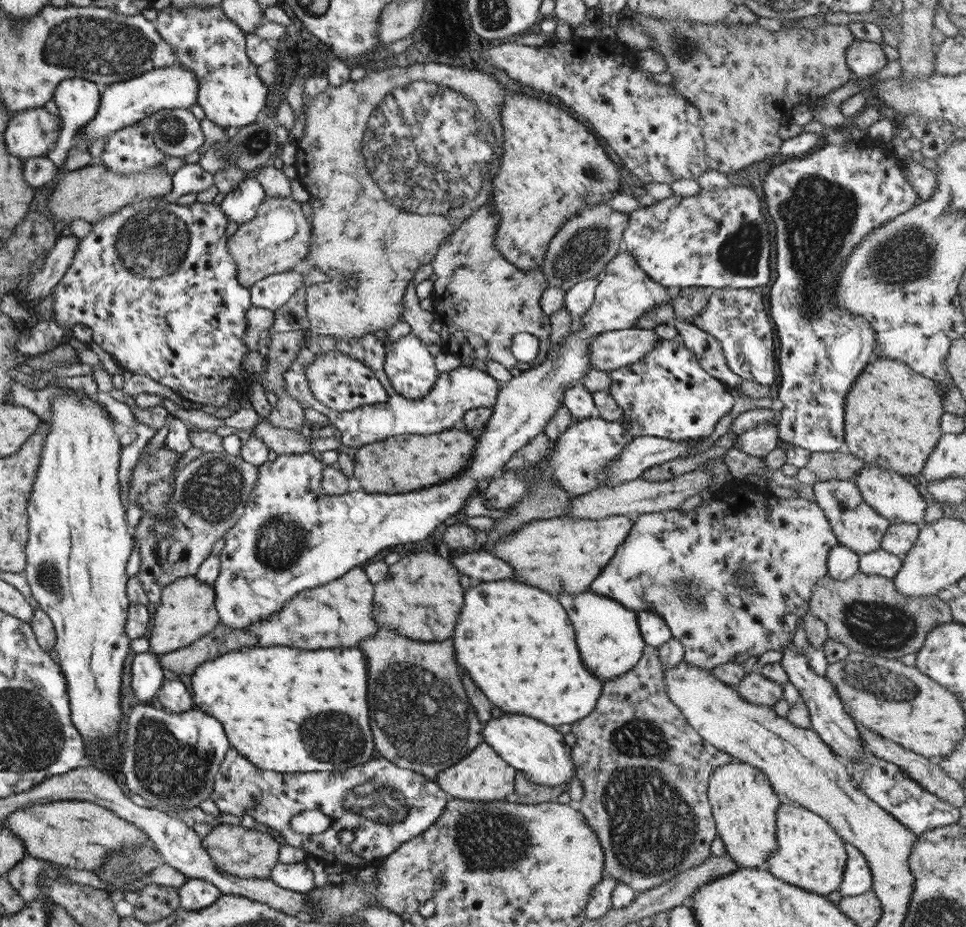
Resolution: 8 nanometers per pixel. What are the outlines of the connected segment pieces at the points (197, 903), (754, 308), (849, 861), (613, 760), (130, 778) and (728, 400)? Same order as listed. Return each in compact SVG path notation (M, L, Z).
M199 878L185 880L177 891L178 904L187 911L203 909L221 895L213 884Z
M729 287L714 289L707 299L705 308L699 316L691 320L703 333L713 336L720 345L722 356L727 368L742 380L758 382L763 386L769 386L775 378L775 360L773 360L773 330L771 322L767 318L767 312L763 307L761 295L753 289L732 289Z
M844 843L846 863L843 868L842 884L838 892L841 897L857 897L872 891L870 870L864 857L851 845Z
M645 645L641 657L639 657L637 663L629 671L623 673L623 675L613 677L609 681L605 681L602 684L601 692L595 706L593 706L593 710L585 718L570 724L570 733L575 737L575 744L573 744L570 750L571 762L575 764L575 778L579 780L583 793L583 796L575 805L575 809L582 812L586 824L592 829L592 832L595 833L595 837L598 839L602 854L604 855L604 875L615 880L615 882L625 884L634 892L639 893L671 881L680 874L679 872L687 870L688 867L699 866L710 856L710 844L716 837L716 833L710 804L706 797L709 774L715 768L729 764L732 757L705 742L689 726L689 723L685 720L683 714L679 712L679 709L671 703L667 693L665 693L663 668L661 662L659 662L658 649Z
M155 703L131 706L127 714L127 729L124 732L123 764L119 775L124 790L139 794L149 802L151 808L191 809L199 806L199 802L209 799L215 780L215 773L230 747L221 724L207 716L203 711L193 708L179 713L171 713Z
M657 338L654 350L643 359L620 367L616 371L611 371L608 376L611 384L607 392L622 411L619 421L632 437L650 436L675 442L699 440L699 438L709 436L717 421L728 414L733 407L730 388L707 375L698 366L695 356L687 348L684 348L678 339Z

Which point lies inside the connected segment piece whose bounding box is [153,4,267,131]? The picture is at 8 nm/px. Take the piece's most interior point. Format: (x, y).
(229, 92)

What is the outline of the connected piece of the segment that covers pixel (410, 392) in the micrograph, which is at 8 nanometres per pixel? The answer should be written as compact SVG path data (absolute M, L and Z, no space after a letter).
M413 334L400 336L384 353L383 371L395 393L418 400L428 395L437 378L434 356Z

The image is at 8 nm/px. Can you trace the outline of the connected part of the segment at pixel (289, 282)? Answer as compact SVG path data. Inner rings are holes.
M293 270L270 274L250 286L252 306L274 311L295 294L296 288L303 286L304 276Z

